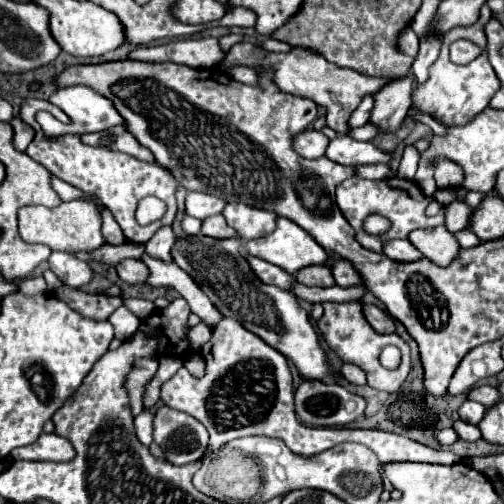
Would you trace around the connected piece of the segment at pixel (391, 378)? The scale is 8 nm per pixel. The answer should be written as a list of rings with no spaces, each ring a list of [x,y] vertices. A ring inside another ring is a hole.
[[[326,302],[324,316],[318,320],[318,328],[320,328],[324,340],[328,342],[328,346],[338,354],[338,358],[342,362],[354,362],[368,374],[368,386],[372,386],[376,390],[384,390],[384,392],[396,392],[402,386],[402,382],[406,380],[406,376],[410,372],[410,346],[398,334],[388,334],[388,336],[378,334],[364,318],[362,302],[342,302],[342,304]],[[388,344],[398,346],[402,352],[402,362],[396,370],[386,370],[378,360],[380,352]]]

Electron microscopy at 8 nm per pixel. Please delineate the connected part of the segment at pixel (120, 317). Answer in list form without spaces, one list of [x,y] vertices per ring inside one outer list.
[[[120,306],[118,310],[114,310],[108,320],[112,322],[116,330],[116,338],[120,340],[128,340],[138,330],[138,322],[140,322],[126,306]]]

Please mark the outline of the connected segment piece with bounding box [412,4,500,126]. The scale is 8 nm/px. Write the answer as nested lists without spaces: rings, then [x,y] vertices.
[[[484,4],[478,16],[478,22],[468,26],[468,28],[458,28],[458,30],[450,30],[446,36],[446,42],[442,44],[442,52],[438,56],[438,60],[430,66],[430,76],[424,84],[418,84],[412,90],[412,108],[432,116],[434,120],[442,122],[444,126],[458,126],[458,124],[468,124],[474,116],[478,116],[490,102],[490,98],[498,92],[500,88],[500,80],[496,76],[496,72],[492,70],[490,62],[488,62],[488,52],[482,52],[478,58],[474,58],[470,64],[466,66],[458,66],[454,62],[450,62],[448,56],[448,46],[454,40],[470,40],[476,46],[480,46],[482,50],[486,50],[486,36],[484,36],[484,24],[486,20],[492,18],[492,12],[487,4]]]

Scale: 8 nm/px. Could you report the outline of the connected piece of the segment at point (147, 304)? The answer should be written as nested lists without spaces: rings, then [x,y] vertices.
[[[128,298],[128,300],[124,300],[124,304],[126,304],[140,320],[148,318],[148,316],[156,310],[156,306],[154,306],[150,300],[140,300],[140,298]]]

